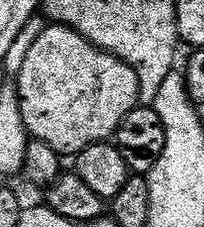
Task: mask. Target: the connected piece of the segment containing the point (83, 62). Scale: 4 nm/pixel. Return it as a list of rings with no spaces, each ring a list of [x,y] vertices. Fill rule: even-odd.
[[[52,24],[44,28],[30,48],[18,77],[18,107],[23,114],[27,133],[35,141],[46,143],[61,156],[75,156],[90,144],[109,141],[122,120],[141,101],[140,78],[135,69],[123,57],[120,59],[112,54],[103,54],[98,47],[88,43],[91,41],[79,29],[72,29],[76,28],[68,24]]]

